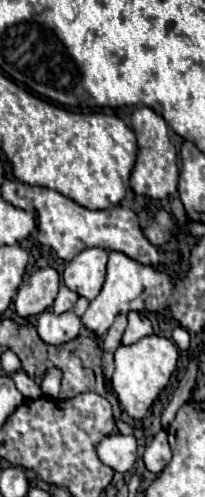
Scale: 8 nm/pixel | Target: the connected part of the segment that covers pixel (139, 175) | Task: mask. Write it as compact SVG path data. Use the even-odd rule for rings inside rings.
M137 108L133 112L131 118L133 124L133 132L137 136L137 144L139 144L139 156L137 156L137 164L131 172L131 188L135 194L139 196L149 196L155 200L163 200L169 198L177 192L177 150L175 146L169 142L167 136L167 124L165 120L153 112L151 108Z

